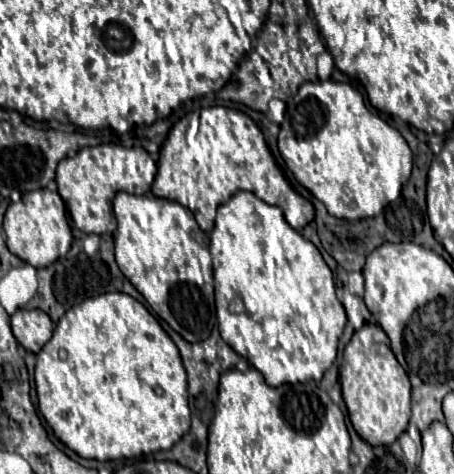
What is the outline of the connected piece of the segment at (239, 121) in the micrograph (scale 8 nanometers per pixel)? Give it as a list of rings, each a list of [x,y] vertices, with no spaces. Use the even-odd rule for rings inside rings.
[[[211,106],[185,115],[171,128],[157,164],[159,170],[151,192],[189,208],[205,232],[213,230],[217,206],[239,190],[249,190],[267,204],[279,206],[295,230],[303,230],[315,216],[313,204],[291,188],[275,164],[259,126],[233,108]],[[178,128],[186,128],[186,133]]]

